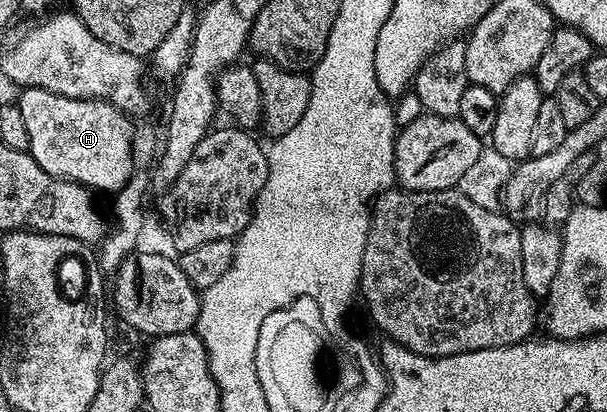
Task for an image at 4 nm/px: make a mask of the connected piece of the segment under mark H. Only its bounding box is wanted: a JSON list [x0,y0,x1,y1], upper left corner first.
[19,88,134,194]

